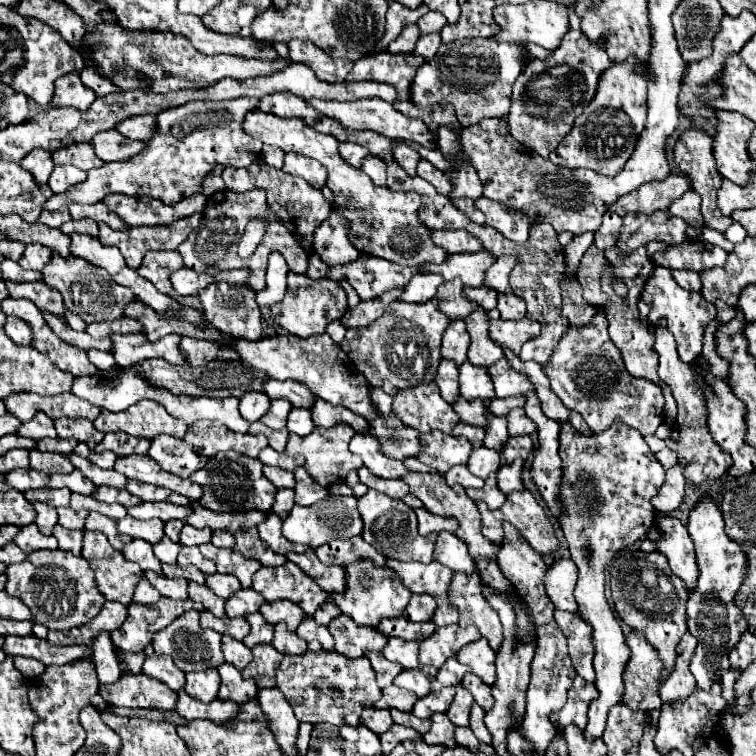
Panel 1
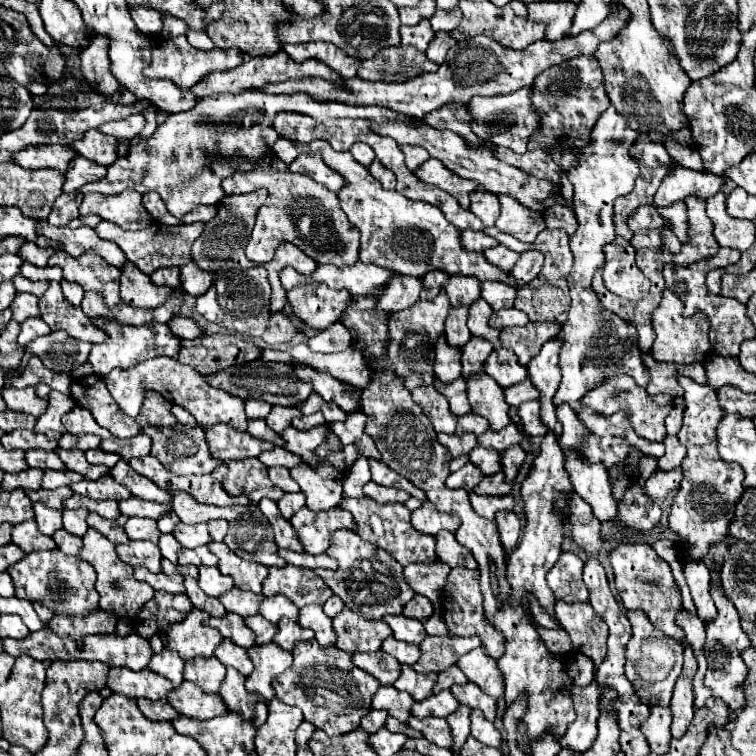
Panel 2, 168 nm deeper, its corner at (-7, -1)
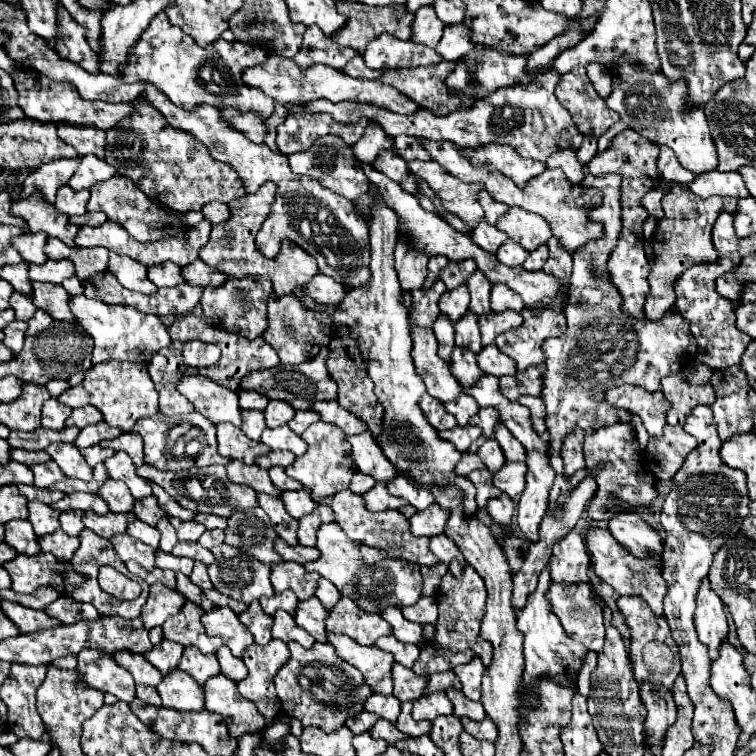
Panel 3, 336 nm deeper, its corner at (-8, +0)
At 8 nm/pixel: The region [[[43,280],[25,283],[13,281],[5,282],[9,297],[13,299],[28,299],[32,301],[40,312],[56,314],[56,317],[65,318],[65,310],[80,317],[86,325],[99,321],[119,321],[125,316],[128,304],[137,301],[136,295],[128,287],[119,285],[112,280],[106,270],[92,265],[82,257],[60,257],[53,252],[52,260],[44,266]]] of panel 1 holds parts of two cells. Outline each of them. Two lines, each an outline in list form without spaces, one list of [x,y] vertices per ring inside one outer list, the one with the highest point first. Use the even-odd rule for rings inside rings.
[[[53,252],[52,260],[44,266],[41,273],[44,284],[49,289],[59,291],[65,308],[80,317],[86,325],[99,321],[119,321],[125,316],[127,305],[137,301],[136,295],[128,287],[114,282],[106,270],[92,265],[82,257],[64,258]]]
[[[44,280],[16,283],[5,282],[8,288],[9,297],[13,299],[28,299],[32,301],[40,312],[56,314],[56,317],[65,318],[64,301],[59,291],[49,289]]]

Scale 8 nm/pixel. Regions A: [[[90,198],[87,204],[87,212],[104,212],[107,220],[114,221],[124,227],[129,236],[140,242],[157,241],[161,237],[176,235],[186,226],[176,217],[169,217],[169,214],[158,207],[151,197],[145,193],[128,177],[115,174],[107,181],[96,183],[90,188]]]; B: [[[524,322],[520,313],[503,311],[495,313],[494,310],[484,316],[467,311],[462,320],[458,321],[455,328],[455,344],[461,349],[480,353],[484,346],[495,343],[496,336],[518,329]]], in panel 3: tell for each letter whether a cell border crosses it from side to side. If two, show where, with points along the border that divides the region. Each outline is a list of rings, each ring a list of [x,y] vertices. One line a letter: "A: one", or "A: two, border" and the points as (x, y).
A: one
B: two, border (479, 316), (477, 325), (480, 339), (485, 345)

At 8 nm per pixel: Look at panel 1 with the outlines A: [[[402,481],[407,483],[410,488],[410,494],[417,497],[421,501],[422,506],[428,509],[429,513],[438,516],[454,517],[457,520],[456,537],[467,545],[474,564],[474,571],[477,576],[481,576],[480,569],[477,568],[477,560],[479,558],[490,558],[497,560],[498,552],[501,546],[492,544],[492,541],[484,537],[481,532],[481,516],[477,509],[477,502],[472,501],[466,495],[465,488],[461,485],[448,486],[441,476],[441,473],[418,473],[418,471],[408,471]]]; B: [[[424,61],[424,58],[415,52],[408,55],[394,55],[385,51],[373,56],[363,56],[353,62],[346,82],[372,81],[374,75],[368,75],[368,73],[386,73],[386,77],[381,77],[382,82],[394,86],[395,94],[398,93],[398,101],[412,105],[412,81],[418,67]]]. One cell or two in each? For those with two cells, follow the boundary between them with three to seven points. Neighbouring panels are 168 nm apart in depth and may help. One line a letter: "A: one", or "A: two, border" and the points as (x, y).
A: one
B: one

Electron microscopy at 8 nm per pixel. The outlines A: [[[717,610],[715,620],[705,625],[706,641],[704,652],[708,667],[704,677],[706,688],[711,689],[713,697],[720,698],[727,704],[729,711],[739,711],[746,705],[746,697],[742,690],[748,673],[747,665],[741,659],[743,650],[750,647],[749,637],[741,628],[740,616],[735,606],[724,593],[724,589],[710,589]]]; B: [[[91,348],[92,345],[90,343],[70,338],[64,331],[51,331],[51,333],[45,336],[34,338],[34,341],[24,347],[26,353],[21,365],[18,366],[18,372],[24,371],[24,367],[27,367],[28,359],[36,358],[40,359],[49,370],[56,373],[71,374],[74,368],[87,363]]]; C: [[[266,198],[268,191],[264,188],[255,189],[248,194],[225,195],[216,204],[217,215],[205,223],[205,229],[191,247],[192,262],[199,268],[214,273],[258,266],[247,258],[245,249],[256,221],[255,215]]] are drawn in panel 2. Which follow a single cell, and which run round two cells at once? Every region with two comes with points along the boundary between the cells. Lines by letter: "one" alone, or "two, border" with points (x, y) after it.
A: one
B: one
C: one

